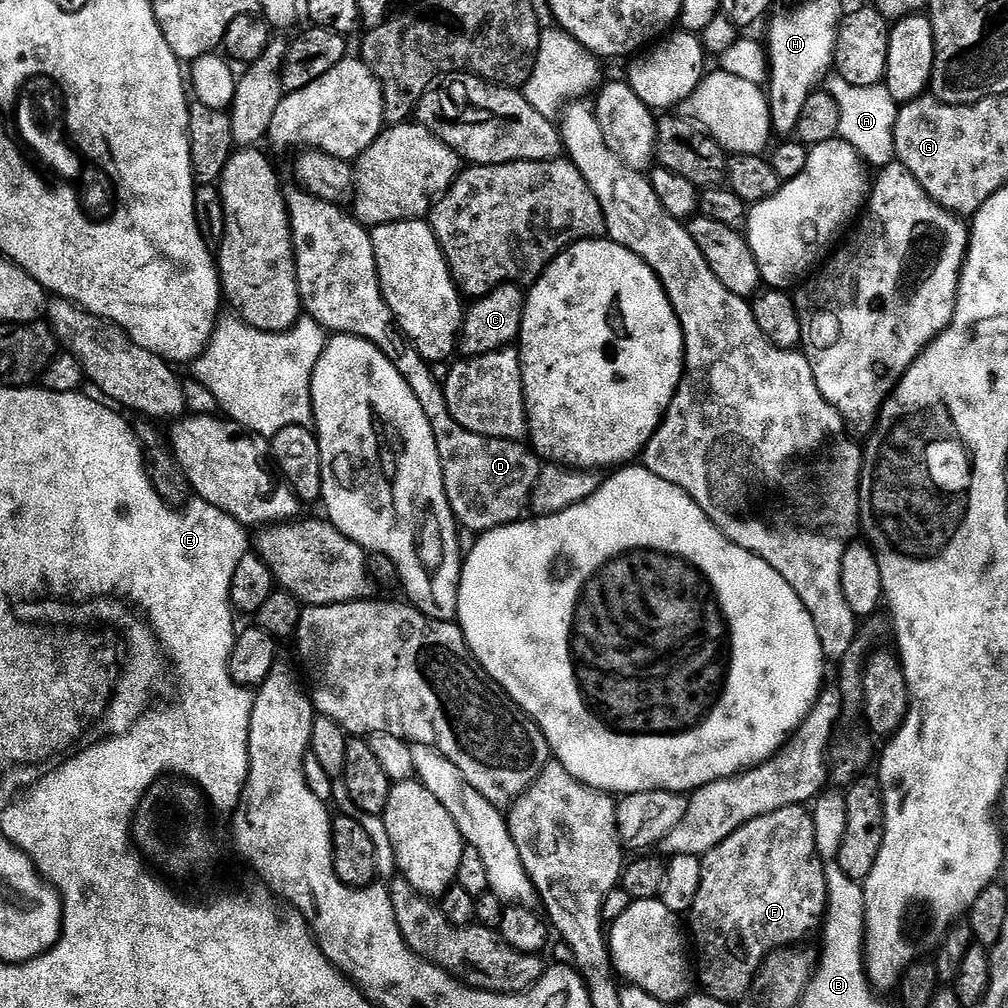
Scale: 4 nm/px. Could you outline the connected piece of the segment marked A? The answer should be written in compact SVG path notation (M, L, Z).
M840 77L840 86L833 96L839 106L839 139L847 141L871 167L881 168L893 162L893 128L899 105L887 87L883 83L860 87Z

